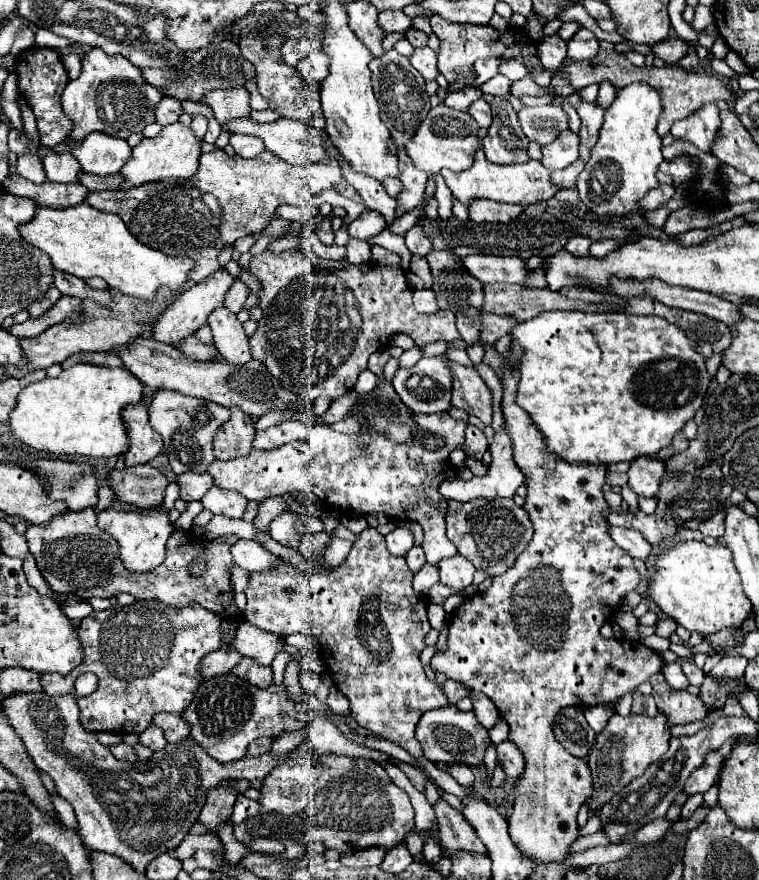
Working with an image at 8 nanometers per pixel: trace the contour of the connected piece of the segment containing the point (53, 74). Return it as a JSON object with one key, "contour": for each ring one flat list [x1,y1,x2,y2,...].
{"contour":[[31,46,17,56,15,72,17,72,19,92,37,118,41,144,47,148,55,148,55,144,61,144,65,140,65,136,69,134,69,128,71,128,69,120,65,120,65,114,59,112,59,96,65,90,65,86,69,84,69,76,67,76,61,54,55,52,53,48]]}

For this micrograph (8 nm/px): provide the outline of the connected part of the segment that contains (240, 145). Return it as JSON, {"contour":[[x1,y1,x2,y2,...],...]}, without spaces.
{"contour":[[231,134,231,146,243,158,257,158,259,154,265,152,265,144,261,144,257,136,249,136,249,134]]}

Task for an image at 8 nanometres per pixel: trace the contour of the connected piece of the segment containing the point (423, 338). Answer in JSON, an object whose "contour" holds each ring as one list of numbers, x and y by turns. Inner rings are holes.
{"contour":[[263,250,253,256,249,262,251,274,255,274,261,284,261,310,263,318,257,324,255,334,251,336,251,356,267,366,269,374,279,378,281,386,297,394,297,402,315,402,319,396,327,396,337,400,339,396,353,390,357,382,357,374,367,368,367,358,379,348,387,346,395,334,407,334,415,340,417,346,425,346,429,342,445,340,455,342,461,338,455,326,455,314,449,310,439,310,435,314,419,314,413,308,411,286,409,284,385,284,385,268,371,264,355,264,345,272,345,276,337,276,337,284,319,284,315,278,305,278,313,270,309,260,299,250]]}

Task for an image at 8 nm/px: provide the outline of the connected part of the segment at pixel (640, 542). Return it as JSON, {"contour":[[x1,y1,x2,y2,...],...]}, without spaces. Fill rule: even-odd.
{"contour":[[611,526,611,536,615,540,615,544,619,544,625,552,629,552,629,556,639,558,639,560,647,560,651,554,651,544,647,540,643,540,643,536,637,530,629,530,629,528,617,528]]}

